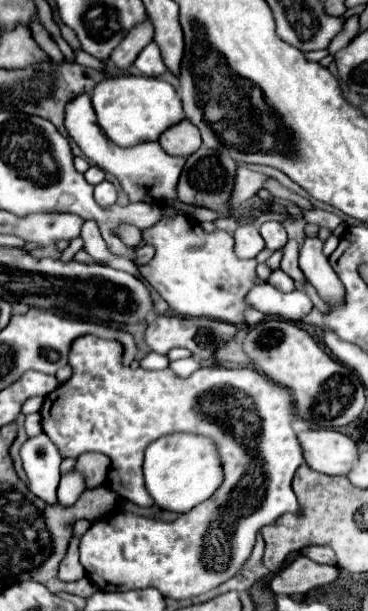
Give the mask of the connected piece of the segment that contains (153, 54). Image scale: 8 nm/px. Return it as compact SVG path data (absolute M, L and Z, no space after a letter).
M155 42L145 46L145 50L137 56L135 66L143 76L161 76L167 70L165 64L161 62L161 54Z

